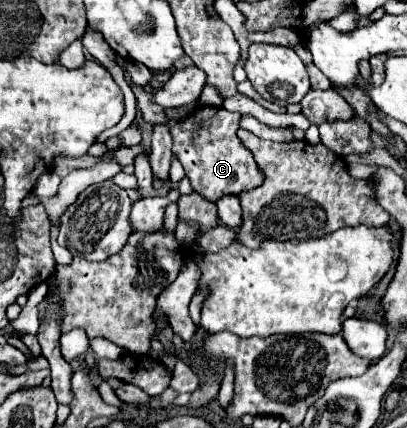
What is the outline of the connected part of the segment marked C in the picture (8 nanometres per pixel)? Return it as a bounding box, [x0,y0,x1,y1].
[132,85,264,201]

